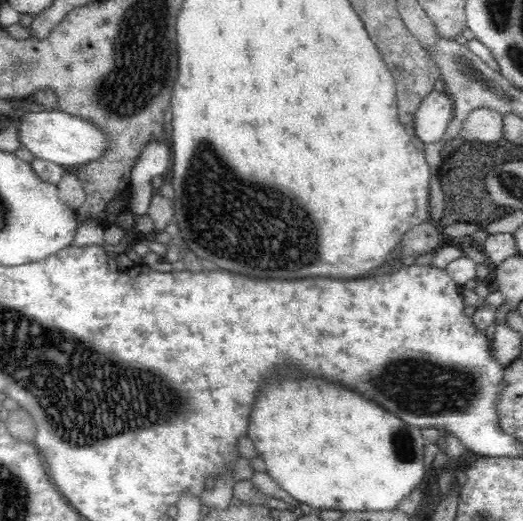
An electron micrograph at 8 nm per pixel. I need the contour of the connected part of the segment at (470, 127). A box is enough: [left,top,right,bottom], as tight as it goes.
[453,108,504,143]

